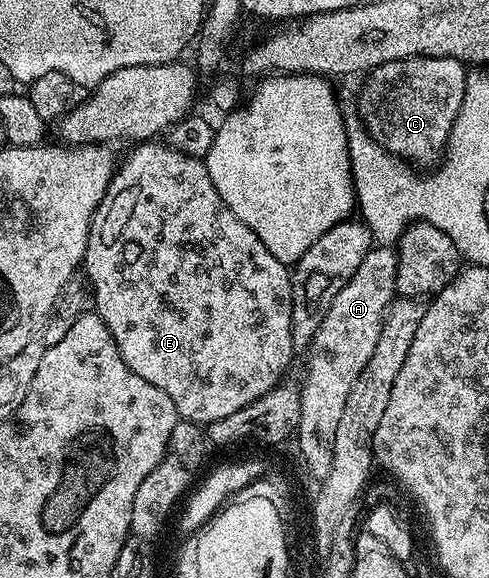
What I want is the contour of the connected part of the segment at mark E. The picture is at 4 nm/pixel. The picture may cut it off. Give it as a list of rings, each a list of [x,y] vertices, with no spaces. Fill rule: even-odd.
[[[143,141],[131,151],[127,160],[118,164],[111,183],[107,186],[107,195],[91,218],[91,228],[87,238],[85,257],[81,264],[82,274],[93,292],[93,307],[105,321],[125,365],[137,373],[137,377],[145,377],[149,385],[157,385],[173,401],[180,420],[209,425],[213,421],[221,421],[221,417],[229,417],[229,413],[237,413],[237,409],[245,409],[257,397],[280,386],[284,382],[283,374],[291,363],[291,354],[296,354],[291,332],[291,271],[288,264],[277,261],[265,245],[261,245],[261,237],[245,225],[221,201],[213,180],[209,178],[209,169],[202,158],[194,159],[175,147],[166,147],[163,141]]]

